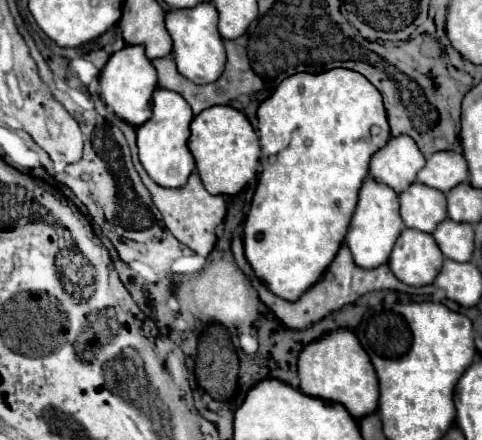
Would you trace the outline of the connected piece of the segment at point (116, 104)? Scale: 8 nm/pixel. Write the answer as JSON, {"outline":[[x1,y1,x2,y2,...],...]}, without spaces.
{"outline":[[126,45,114,53,100,73,100,97,128,125,140,127,152,117,152,93,156,89,156,69,144,55,142,45]]}

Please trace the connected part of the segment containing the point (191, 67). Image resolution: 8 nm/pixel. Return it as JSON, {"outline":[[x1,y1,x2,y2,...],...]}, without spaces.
{"outline":[[198,3,192,9,178,9,166,15,166,29,174,41,172,57,178,71,196,85,214,83,226,65,224,41,216,29,216,7,212,3]]}

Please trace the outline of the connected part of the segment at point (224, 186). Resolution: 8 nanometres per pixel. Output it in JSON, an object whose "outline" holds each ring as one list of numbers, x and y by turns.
{"outline":[[214,105,214,107,204,109,200,115,196,115,196,117,192,119,190,129,192,129,192,135,190,135,188,147,190,147,190,151,192,151,194,159,196,159,196,169,198,169,198,175,202,177,202,183,204,183,204,187,206,187,206,191,208,191,208,193,212,193,212,195,236,195,236,193,240,193,251,186,254,186,254,193,256,193,256,187,258,187,258,167,262,165,262,145,260,145,260,131,258,131,258,125,256,130,245,113,241,110,234,109,234,107,230,107,230,105]]}

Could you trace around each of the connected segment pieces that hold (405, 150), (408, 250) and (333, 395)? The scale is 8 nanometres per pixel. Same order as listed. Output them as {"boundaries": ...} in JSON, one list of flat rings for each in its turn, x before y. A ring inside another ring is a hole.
{"boundaries":[[[392,137,370,161,370,177,392,187,398,195,416,183,416,173,424,167,424,155,412,137]],[[404,229,394,245,388,267,406,285,424,287,434,283,440,273,444,255,432,235,416,229]],[[338,329,304,347,298,359,300,391,310,397,336,401,348,409,354,419,370,415,378,407,378,379,374,367,360,347,356,335,348,329]]]}

